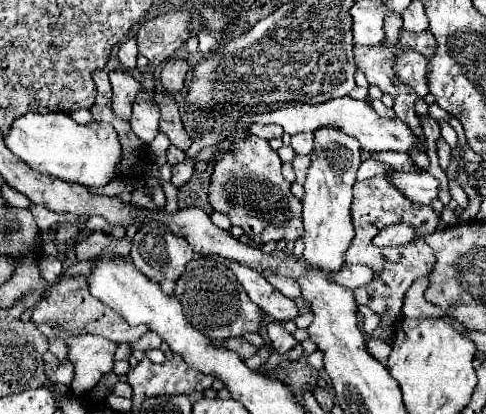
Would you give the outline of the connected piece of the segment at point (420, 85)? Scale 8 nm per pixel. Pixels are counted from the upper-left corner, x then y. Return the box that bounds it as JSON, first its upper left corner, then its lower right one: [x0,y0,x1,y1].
[392,49,428,97]

